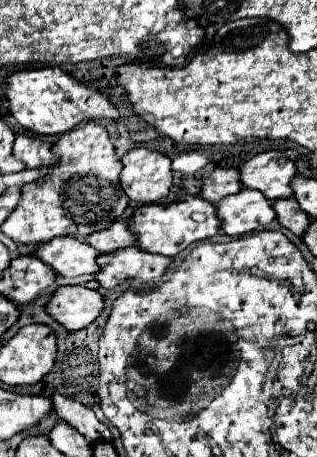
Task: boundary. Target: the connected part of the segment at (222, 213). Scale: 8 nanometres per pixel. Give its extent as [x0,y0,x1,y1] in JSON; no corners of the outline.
[216,188,276,236]

